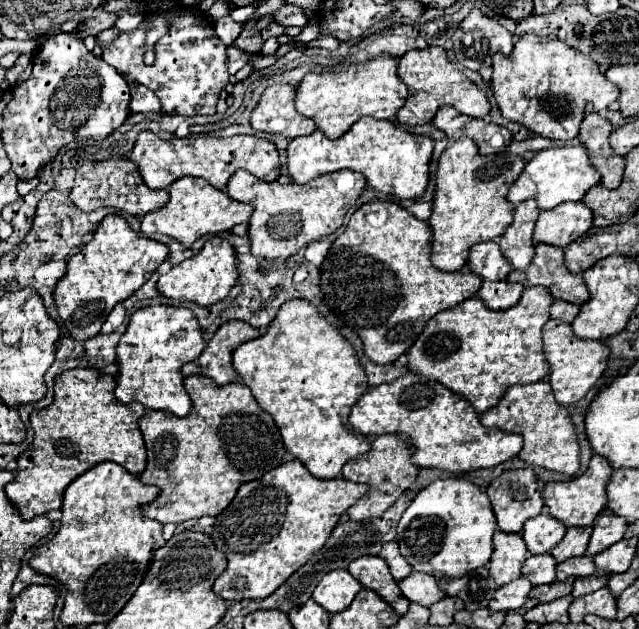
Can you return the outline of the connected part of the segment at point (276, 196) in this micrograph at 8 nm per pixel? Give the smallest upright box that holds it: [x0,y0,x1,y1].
[227,170,367,260]

